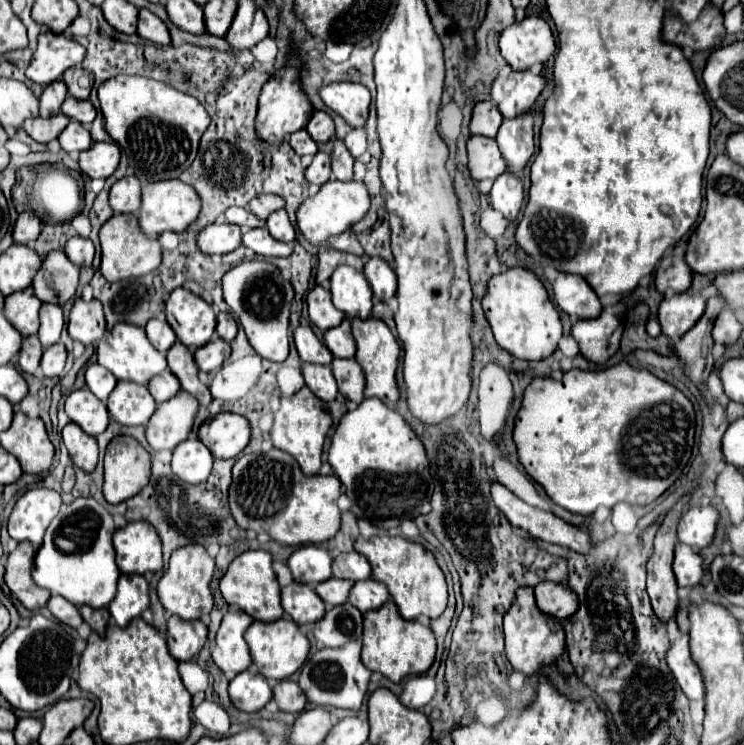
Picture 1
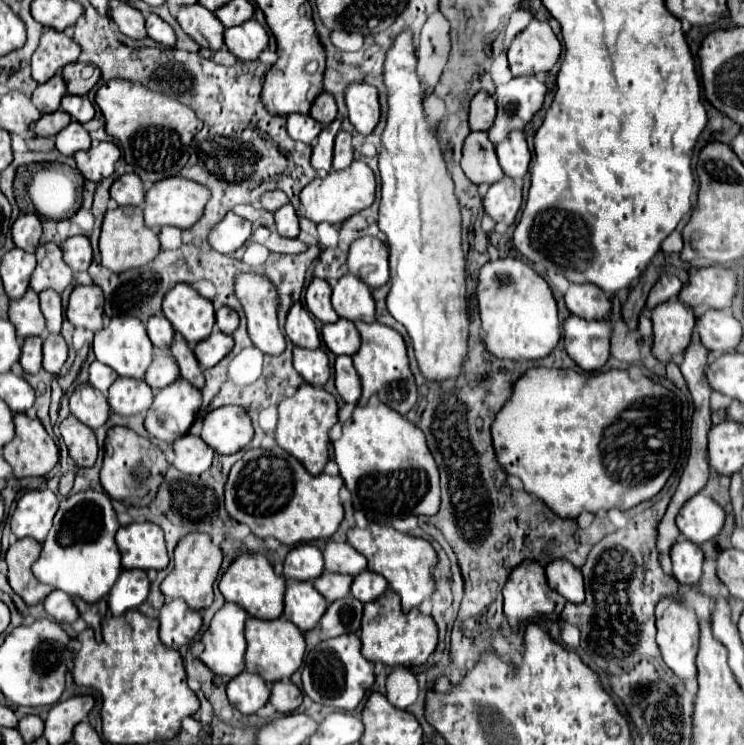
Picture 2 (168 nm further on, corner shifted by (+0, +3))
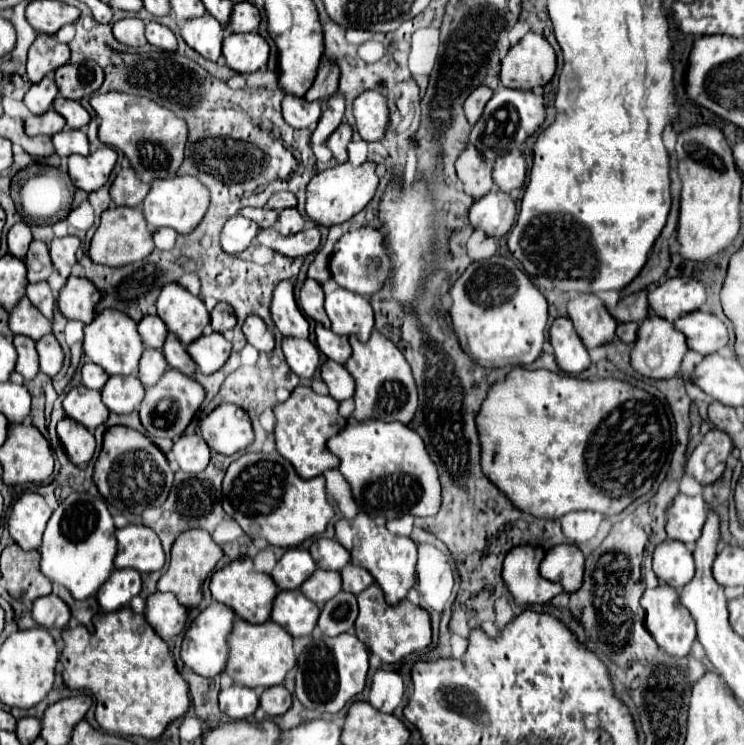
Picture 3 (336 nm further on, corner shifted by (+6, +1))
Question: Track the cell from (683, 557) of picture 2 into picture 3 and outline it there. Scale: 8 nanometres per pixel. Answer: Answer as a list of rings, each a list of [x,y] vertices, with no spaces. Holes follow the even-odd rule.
[[[665,539],[653,553],[653,571],[667,585],[681,589],[695,575],[693,555],[681,541]]]

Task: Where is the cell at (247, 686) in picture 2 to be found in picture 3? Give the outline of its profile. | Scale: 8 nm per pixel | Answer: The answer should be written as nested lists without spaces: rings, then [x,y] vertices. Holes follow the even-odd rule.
[[[231,685],[219,693],[219,709],[231,719],[245,719],[255,713],[259,707],[259,697],[253,689]]]

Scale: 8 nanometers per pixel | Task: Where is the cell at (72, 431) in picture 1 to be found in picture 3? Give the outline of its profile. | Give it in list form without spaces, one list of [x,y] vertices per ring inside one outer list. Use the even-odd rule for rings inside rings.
[[[63,417],[57,423],[57,435],[63,443],[63,449],[71,463],[85,465],[95,453],[95,437],[81,423],[75,423],[71,417]]]

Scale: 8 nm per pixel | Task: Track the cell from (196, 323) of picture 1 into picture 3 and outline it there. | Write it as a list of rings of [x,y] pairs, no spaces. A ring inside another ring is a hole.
[[[167,283],[163,287],[157,299],[157,313],[185,347],[199,339],[209,325],[209,311],[205,303],[179,283]]]

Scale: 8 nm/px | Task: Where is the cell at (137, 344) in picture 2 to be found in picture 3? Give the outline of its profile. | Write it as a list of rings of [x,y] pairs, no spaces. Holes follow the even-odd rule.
[[[107,309],[97,313],[95,319],[89,325],[85,325],[83,351],[93,363],[101,365],[109,375],[135,375],[137,363],[143,353],[141,337],[137,333],[137,323],[129,315],[123,315],[123,311]]]

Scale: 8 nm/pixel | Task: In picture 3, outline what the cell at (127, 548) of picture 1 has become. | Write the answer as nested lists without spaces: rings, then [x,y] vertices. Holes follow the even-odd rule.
[[[127,525],[115,531],[119,541],[115,567],[131,567],[141,573],[159,571],[165,565],[165,553],[159,537],[145,525]]]

